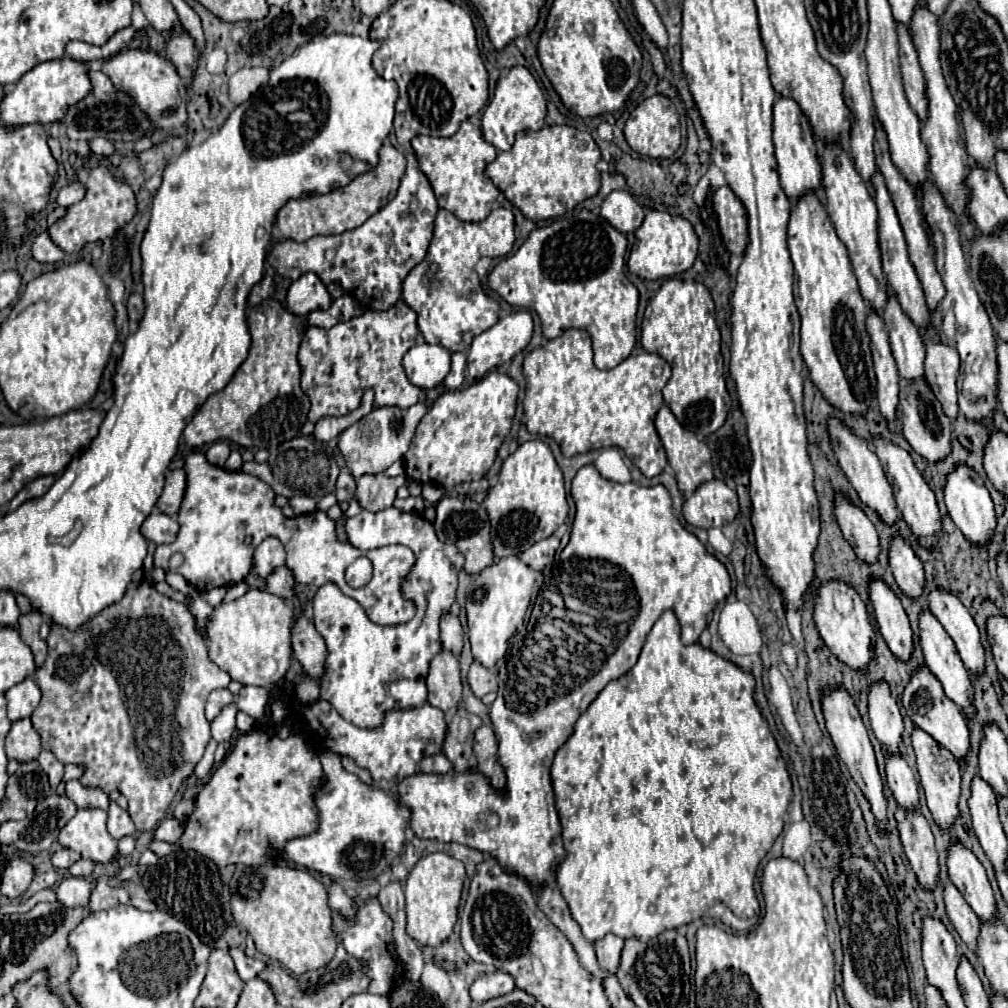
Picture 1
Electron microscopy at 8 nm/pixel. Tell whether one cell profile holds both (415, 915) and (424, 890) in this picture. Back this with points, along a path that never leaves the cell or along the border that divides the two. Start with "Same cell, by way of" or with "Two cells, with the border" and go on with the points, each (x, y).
Same cell, by way of (424, 904)

